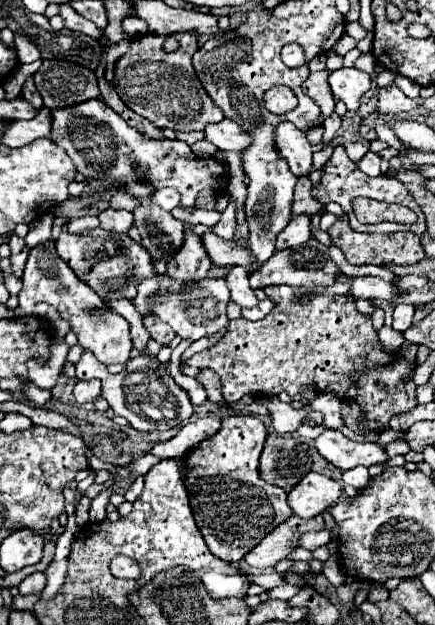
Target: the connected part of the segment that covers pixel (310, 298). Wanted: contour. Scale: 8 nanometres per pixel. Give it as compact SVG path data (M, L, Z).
M287 285L263 287L263 291L275 305L265 319L229 321L229 331L217 345L213 345L203 353L193 355L187 361L187 365L209 367L221 377L221 393L225 401L237 403L245 395L263 397L263 395L279 395L285 391L291 399L299 399L307 407L309 401L299 395L299 389L305 385L309 389L315 389L317 393L327 393L341 401L345 399L357 401L357 405L363 411L363 421L359 421L359 427L363 431L377 431L377 433L389 429L389 419L393 415L409 411L417 405L417 387L413 383L415 365L405 361L401 351L391 353L381 347L377 331L371 325L371 315L359 313L355 309L355 299L351 295L305 295L301 287L287 287Z

